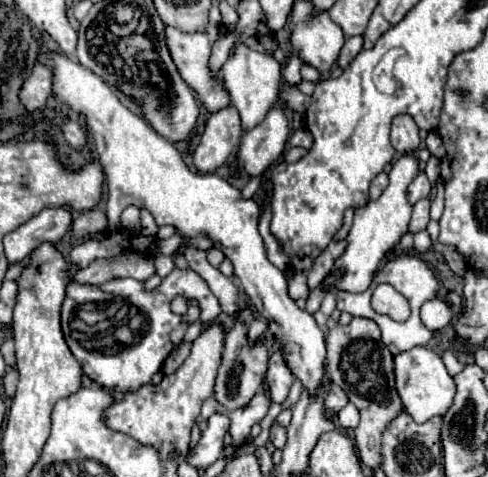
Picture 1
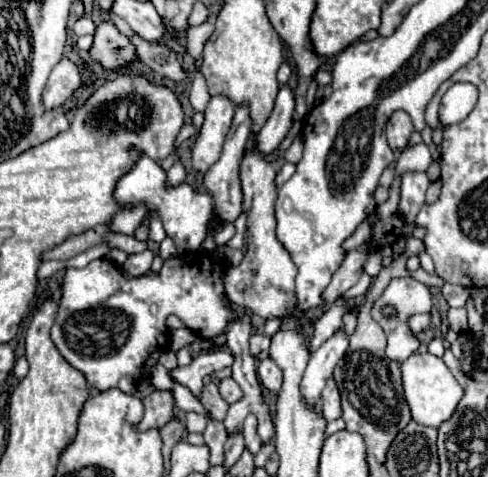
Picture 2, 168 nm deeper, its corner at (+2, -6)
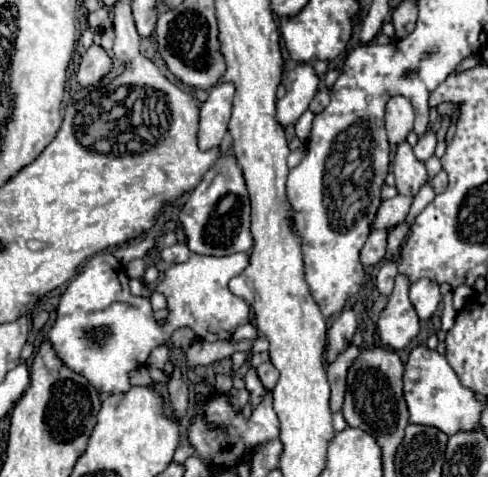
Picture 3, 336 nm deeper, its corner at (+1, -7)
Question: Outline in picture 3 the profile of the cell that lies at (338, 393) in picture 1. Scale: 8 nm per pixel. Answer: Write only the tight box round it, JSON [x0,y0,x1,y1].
[328,346,358,412]

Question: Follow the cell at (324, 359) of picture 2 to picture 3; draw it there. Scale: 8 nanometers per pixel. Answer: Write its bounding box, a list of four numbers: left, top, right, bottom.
[328,310,356,362]

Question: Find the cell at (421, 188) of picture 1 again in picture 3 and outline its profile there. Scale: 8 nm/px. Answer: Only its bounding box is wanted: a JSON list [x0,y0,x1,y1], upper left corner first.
[392,140,426,196]

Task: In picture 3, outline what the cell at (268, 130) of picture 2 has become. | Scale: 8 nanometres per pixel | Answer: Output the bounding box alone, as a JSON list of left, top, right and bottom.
[278,64,318,126]

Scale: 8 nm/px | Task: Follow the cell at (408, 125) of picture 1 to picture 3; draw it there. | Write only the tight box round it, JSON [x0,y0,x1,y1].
[386,96,414,146]

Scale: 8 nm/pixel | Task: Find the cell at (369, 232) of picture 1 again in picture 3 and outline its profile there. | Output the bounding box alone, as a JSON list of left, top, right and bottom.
[414,130,438,162]

